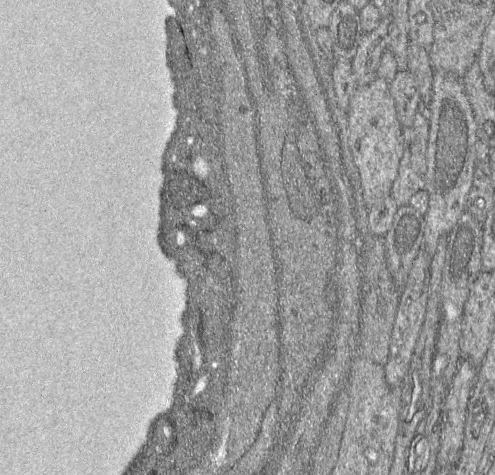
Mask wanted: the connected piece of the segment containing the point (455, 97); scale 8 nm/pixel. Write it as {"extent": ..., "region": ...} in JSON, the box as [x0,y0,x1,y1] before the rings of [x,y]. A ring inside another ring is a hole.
{"extent":[422,70,476,256],"region":[[[434,70],[432,98],[428,105],[428,114],[424,116],[429,121],[429,140],[426,152],[425,190],[428,193],[428,210],[424,216],[425,227],[422,249],[433,256],[439,240],[448,235],[455,227],[461,215],[466,210],[466,200],[470,192],[476,165],[475,144],[476,123],[473,110],[466,95],[462,80],[446,72]]]}

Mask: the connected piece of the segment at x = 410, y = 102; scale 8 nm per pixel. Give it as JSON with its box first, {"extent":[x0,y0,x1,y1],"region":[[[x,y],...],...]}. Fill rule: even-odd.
{"extent":[390,70,421,127],"region":[[[407,70],[399,71],[390,83],[390,93],[401,127],[410,127],[418,113],[421,99],[418,85],[412,74]]]}

